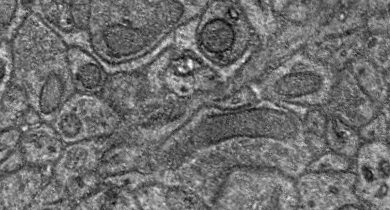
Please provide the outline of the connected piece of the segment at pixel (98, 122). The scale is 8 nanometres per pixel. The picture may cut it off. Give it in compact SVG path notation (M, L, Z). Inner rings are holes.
M76 91L50 124L64 145L111 135L121 114L99 94Z

